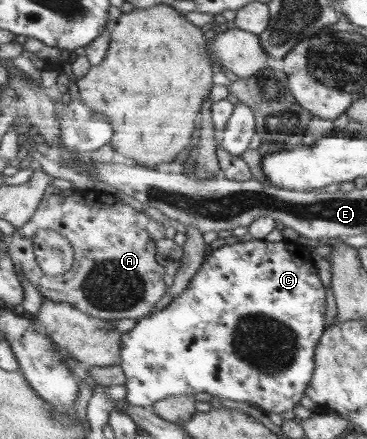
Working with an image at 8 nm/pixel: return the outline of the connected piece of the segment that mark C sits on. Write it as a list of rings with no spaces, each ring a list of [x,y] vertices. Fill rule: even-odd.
[[[254,239],[250,242],[238,242],[231,245],[223,245],[217,250],[213,250],[210,256],[205,256],[199,271],[189,282],[184,292],[177,298],[155,312],[139,319],[135,329],[129,330],[122,338],[122,363],[120,367],[126,376],[127,396],[124,398],[129,406],[147,406],[157,403],[158,400],[166,399],[167,396],[179,394],[194,395],[201,392],[211,394],[217,400],[229,398],[239,402],[248,402],[256,406],[266,414],[283,414],[287,410],[293,410],[295,404],[305,396],[305,390],[311,382],[315,368],[315,348],[319,343],[319,338],[323,335],[325,328],[325,290],[319,282],[317,268],[311,260],[312,254],[309,250],[297,246],[296,242],[291,242],[291,260],[289,260],[289,250],[287,242],[265,242],[265,239]]]

